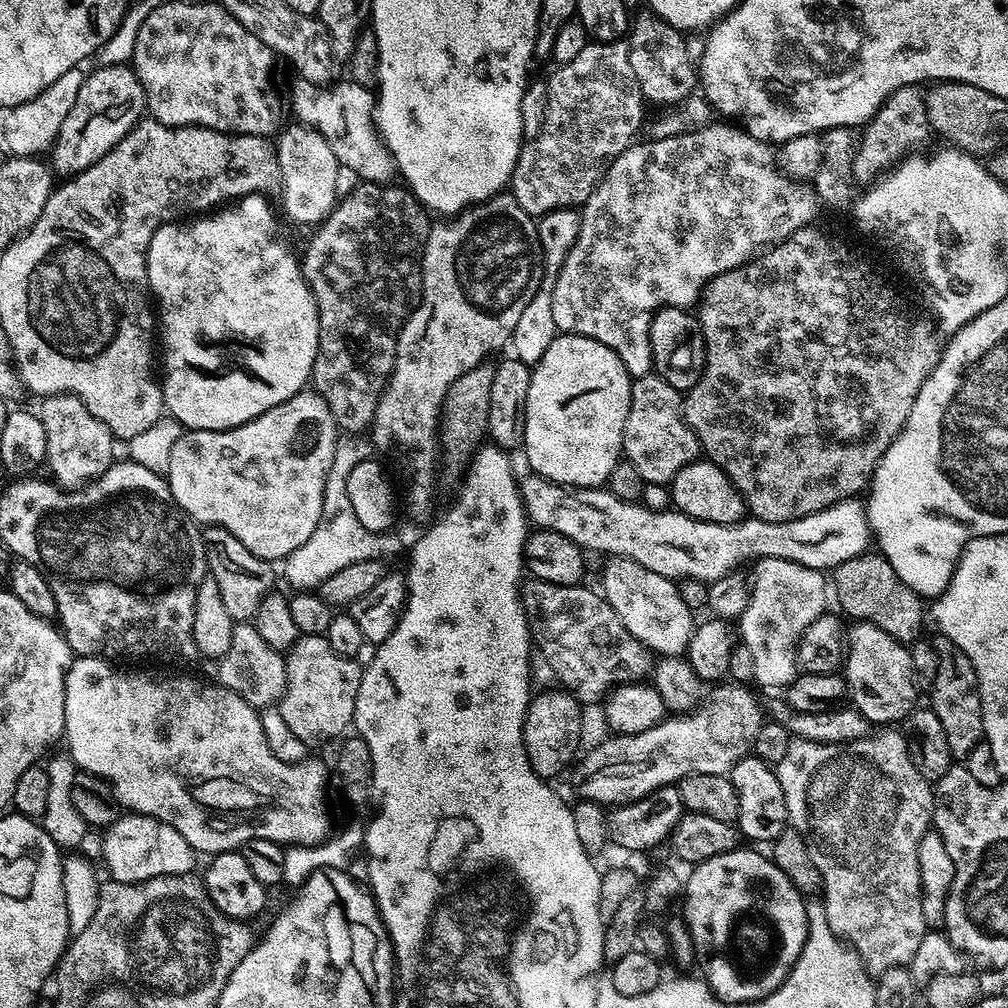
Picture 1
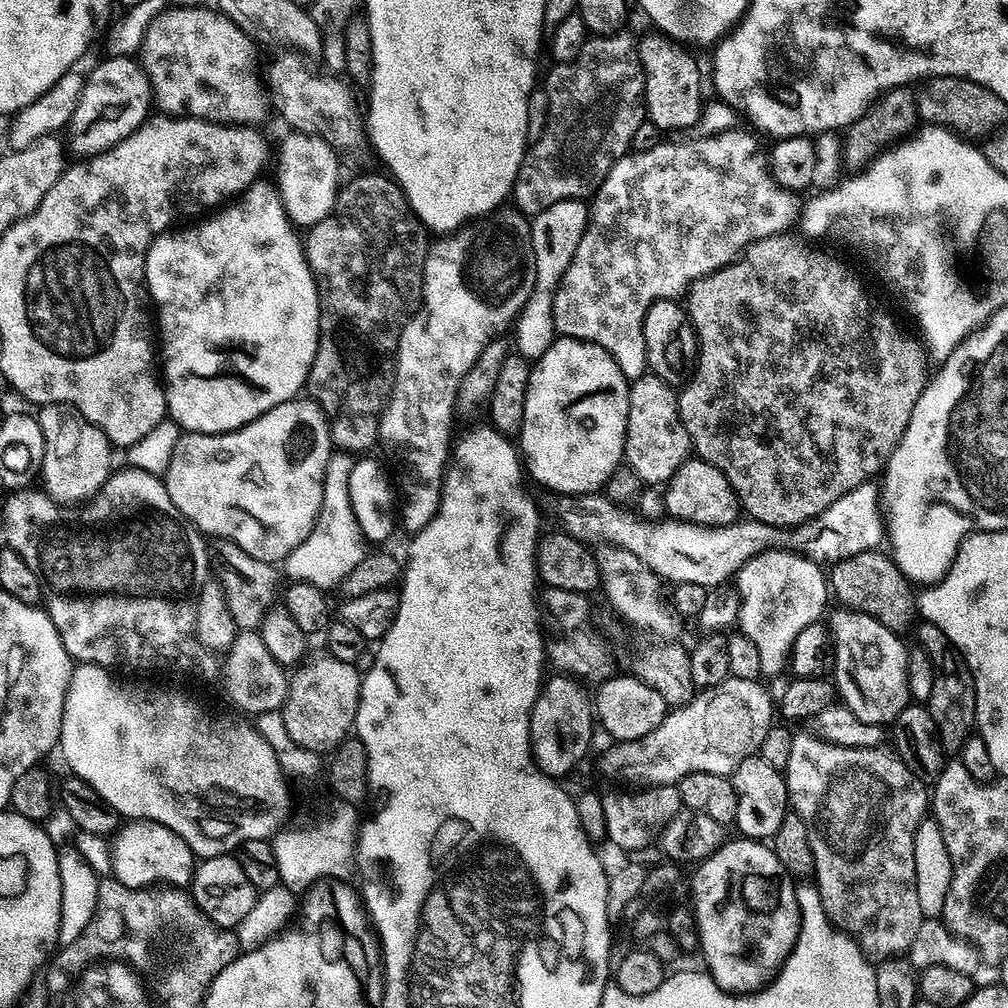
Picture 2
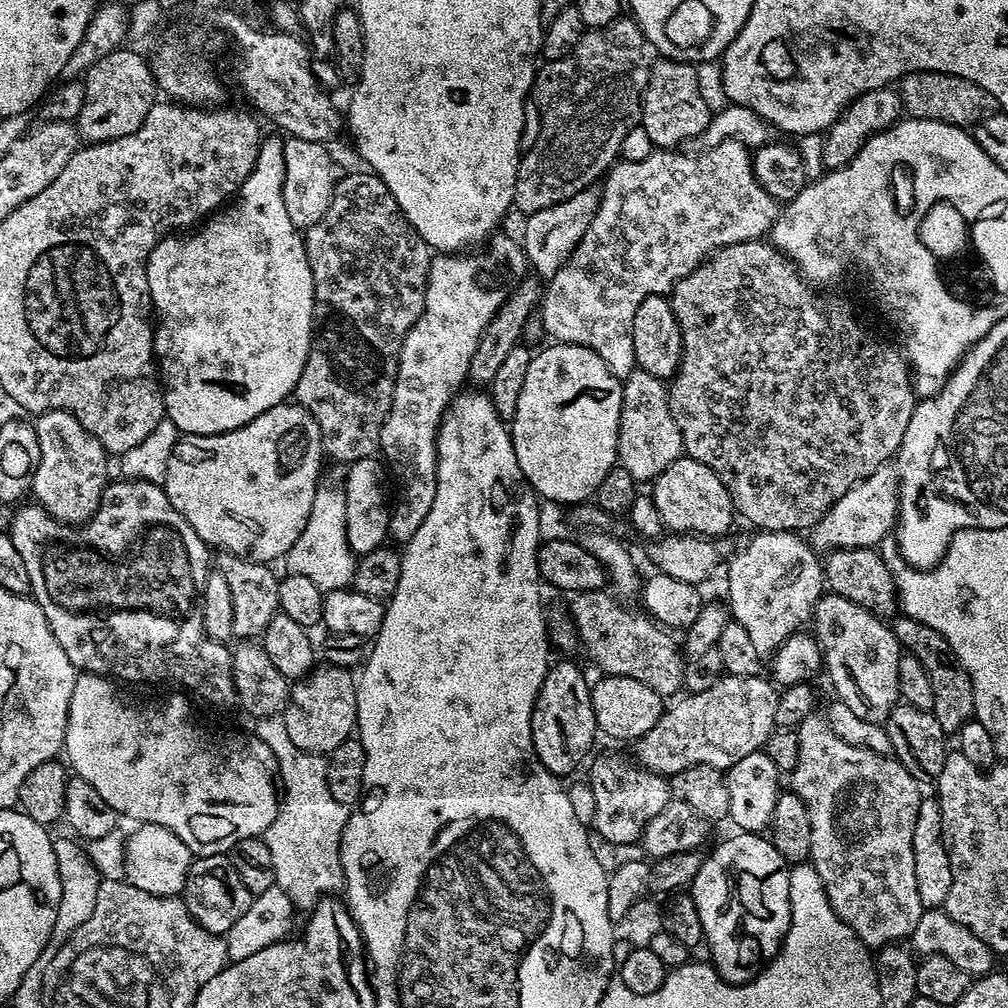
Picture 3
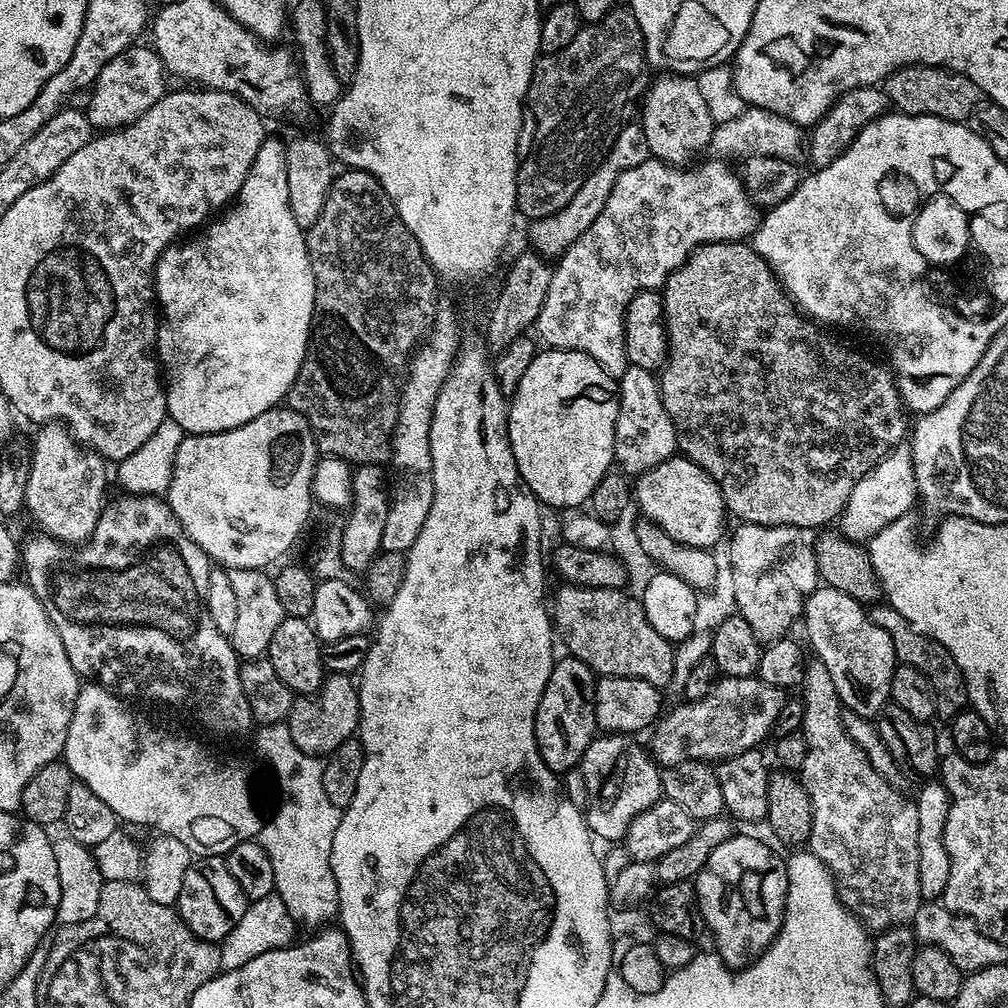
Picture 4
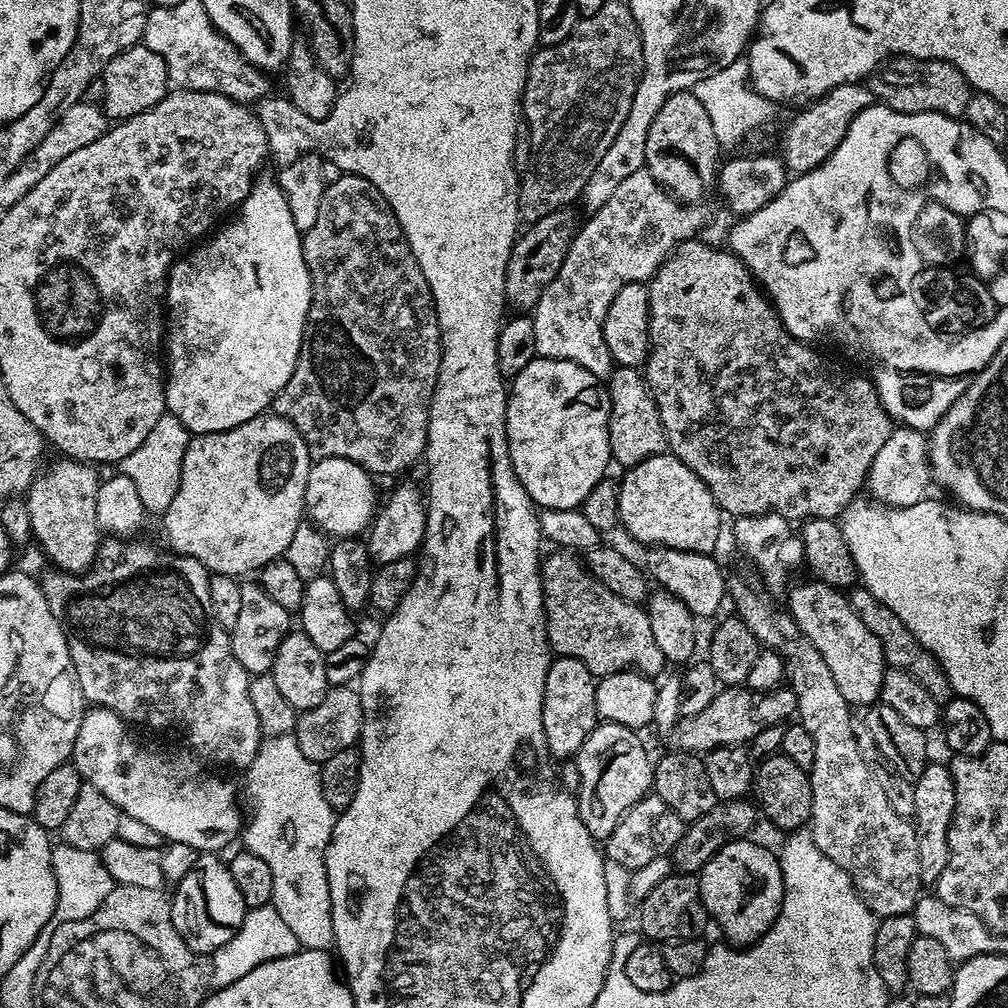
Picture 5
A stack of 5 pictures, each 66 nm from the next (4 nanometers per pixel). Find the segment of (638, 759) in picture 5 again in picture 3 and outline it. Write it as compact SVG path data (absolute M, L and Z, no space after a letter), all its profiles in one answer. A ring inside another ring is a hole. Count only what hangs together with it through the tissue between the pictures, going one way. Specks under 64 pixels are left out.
M600 756L592 764L590 783L594 790L594 832L601 841L637 843L646 822L650 822L650 818L658 818L672 800L672 790L665 777L657 776L629 760L620 756Z

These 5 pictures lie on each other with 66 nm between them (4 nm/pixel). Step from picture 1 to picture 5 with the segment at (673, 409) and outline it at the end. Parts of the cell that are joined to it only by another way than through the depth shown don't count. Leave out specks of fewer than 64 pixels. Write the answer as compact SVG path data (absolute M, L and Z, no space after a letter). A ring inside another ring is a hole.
M617 367L606 381L608 397L612 403L608 419L608 437L612 460L621 464L621 469L633 468L651 456L659 456L665 451L666 441L662 418L654 402L640 368Z

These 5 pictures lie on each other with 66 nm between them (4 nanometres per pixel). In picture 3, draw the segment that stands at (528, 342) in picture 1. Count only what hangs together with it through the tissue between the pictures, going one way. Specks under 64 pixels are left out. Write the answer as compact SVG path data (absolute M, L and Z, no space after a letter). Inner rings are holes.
M593 186L574 194L574 198L566 198L566 202L558 202L558 206L527 213L522 243L531 271L537 277L550 278L562 270L578 242L582 242L582 234L590 230L590 222L600 205L600 193L601 189Z

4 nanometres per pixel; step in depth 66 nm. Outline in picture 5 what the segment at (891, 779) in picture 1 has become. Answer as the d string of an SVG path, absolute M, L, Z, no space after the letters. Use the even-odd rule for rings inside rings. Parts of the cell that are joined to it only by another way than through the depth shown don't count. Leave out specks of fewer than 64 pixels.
M732 576L727 581L727 595L736 603L735 615L750 626L750 634L754 634L765 649L786 658L786 680L796 695L795 715L814 738L814 766L810 769L814 794L810 821L812 841L826 858L846 870L873 916L909 914L922 895L915 823L890 806L886 790L878 786L878 778L874 778L862 758L852 736L853 709L846 698L842 698L830 666L822 662L822 654L814 650L810 638L803 636L791 614L781 605L779 608L768 597L771 595L753 580Z

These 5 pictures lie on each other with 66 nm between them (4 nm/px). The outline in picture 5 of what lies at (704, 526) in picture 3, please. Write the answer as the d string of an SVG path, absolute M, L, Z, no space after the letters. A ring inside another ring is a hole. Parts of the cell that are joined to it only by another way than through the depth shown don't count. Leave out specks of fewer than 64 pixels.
M661 454L638 462L633 468L627 469L623 475L624 477L619 477L618 480L620 524L640 544L711 554L714 550L714 542L718 537L721 510L716 505L714 494L710 494L706 482L702 482L702 478L698 478L698 474L694 474L694 470L690 470L690 466L683 464L677 456Z

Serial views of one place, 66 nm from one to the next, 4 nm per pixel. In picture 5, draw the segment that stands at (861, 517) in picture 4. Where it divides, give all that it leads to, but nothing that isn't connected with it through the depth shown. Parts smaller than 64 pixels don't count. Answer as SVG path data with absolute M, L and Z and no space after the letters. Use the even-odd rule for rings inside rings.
M893 427L890 438L886 438L882 450L874 454L874 462L866 477L867 491L872 491L871 495L879 503L890 508L914 506L929 495L928 484L931 485L933 479L932 464L928 461L928 441L929 437L921 429Z

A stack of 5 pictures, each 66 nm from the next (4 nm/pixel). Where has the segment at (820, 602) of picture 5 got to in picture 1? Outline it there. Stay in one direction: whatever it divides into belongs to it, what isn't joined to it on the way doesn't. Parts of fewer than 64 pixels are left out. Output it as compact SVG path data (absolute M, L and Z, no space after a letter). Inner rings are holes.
M856 622L847 629L846 663L843 665L842 675L848 682L851 703L867 718L869 725L895 725L897 722L903 721L904 717L909 716L912 709L917 707L918 685L916 677L912 674L911 651L894 638L890 638L890 634L886 634L886 630L878 630L878 626Z

